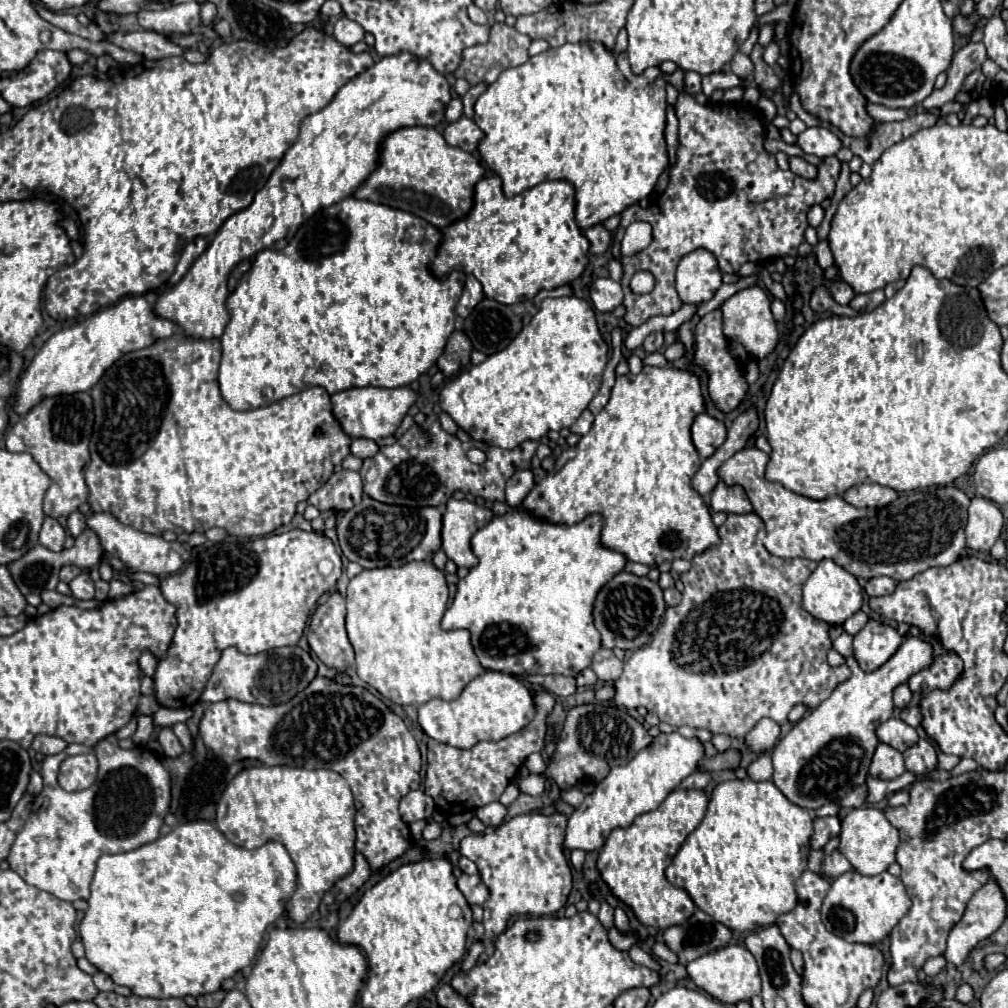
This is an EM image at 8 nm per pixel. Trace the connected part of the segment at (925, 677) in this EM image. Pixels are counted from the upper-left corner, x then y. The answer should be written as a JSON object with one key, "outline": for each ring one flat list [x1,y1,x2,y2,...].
{"outline":[[944,653,934,659,934,663,908,679,908,687,914,693,928,693,930,689,948,689,958,673,962,671,962,661,954,653]]}

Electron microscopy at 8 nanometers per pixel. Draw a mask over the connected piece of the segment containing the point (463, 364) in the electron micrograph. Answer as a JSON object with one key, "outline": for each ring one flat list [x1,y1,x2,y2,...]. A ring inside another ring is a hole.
{"outline":[[456,329,448,339,442,357,438,359,438,367,444,371,446,377,452,377,462,369,470,367,470,353,472,353,472,341,462,329]]}

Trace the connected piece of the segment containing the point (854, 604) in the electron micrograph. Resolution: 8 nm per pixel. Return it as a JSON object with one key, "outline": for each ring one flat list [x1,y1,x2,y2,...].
{"outline":[[820,561,818,567,814,569,814,573,804,583,802,605,812,617,816,617,816,619,820,619,828,625,842,625,848,617,852,617,856,611,860,611,860,607,862,607,862,587,860,587,860,583,856,581,854,575,846,573,834,561]]}

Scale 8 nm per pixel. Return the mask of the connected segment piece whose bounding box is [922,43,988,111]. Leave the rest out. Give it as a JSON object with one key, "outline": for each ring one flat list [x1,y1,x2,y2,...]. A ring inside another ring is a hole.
{"outline":[[968,43,964,45,962,49,958,49,954,53,954,59,952,59,952,65,948,69,948,79,946,79,946,85,942,89,934,89,930,93,930,97,926,97,926,101,922,103,924,109,928,111,936,111,940,109,944,103,952,101,956,97,956,93,960,91,962,83,966,81,966,77,980,69,982,63,986,61,986,49,982,43]]}

